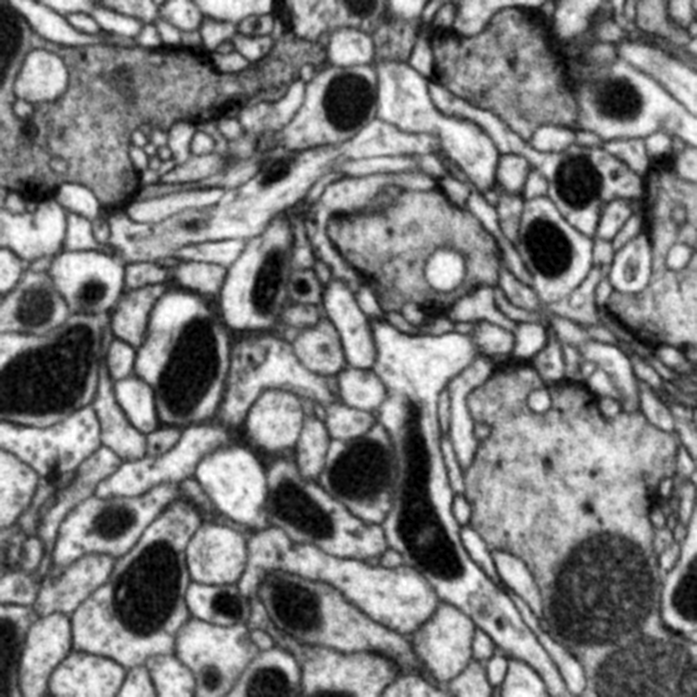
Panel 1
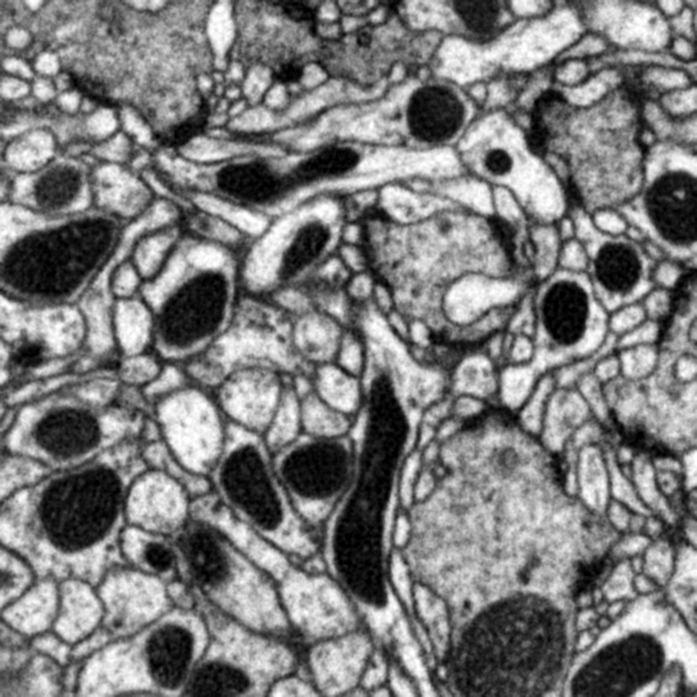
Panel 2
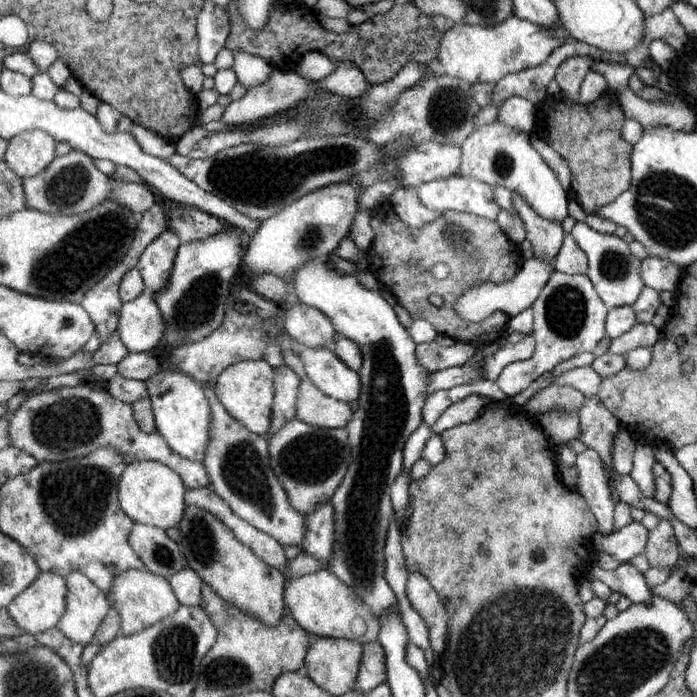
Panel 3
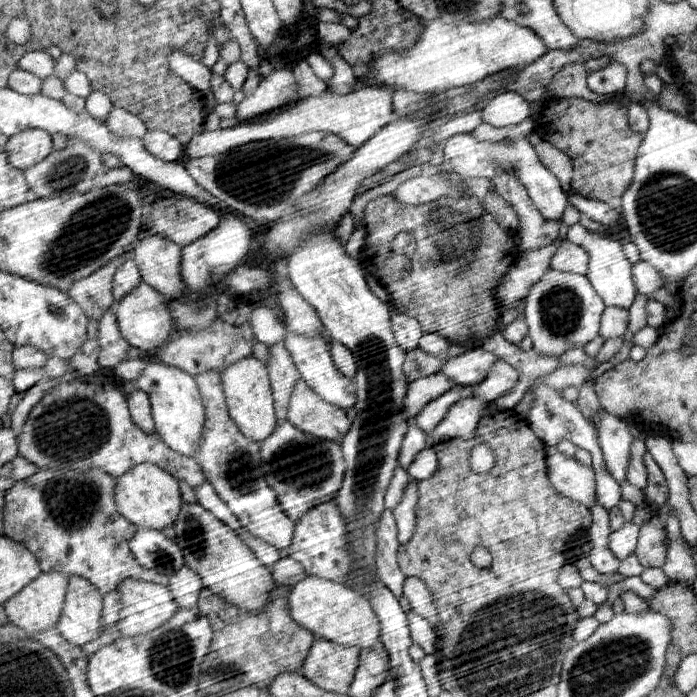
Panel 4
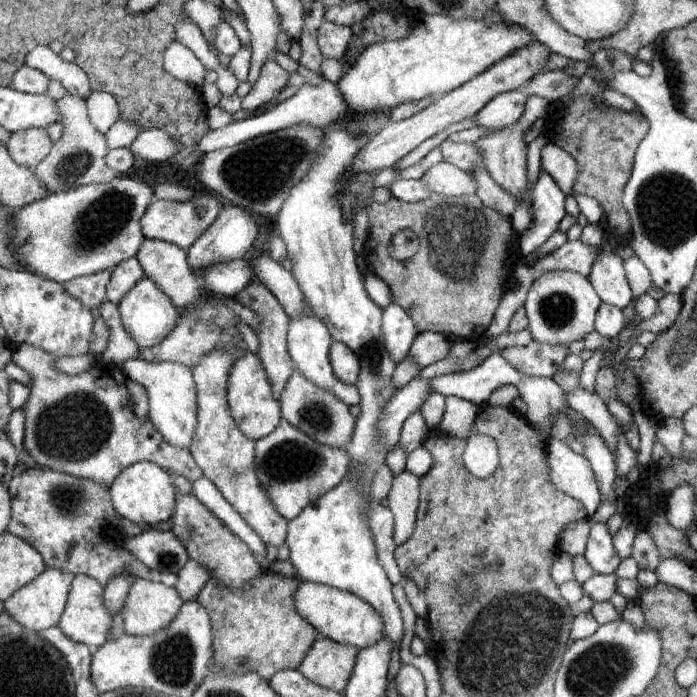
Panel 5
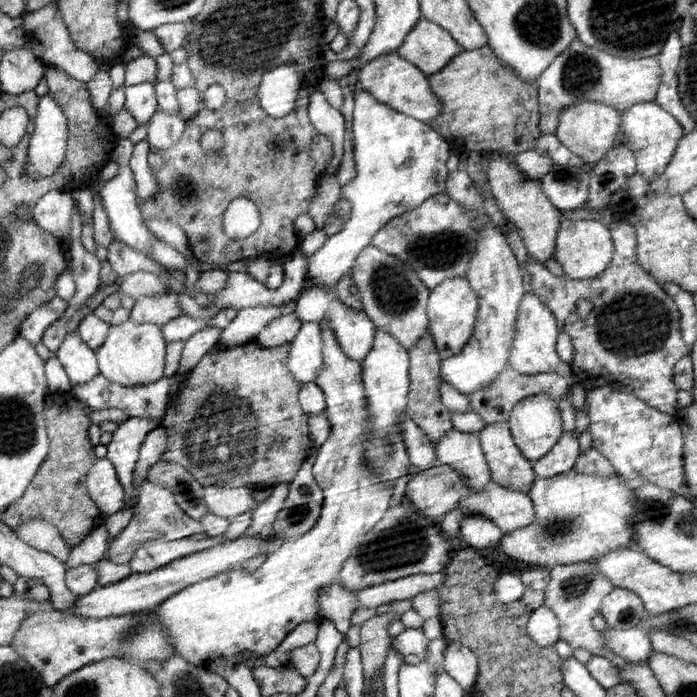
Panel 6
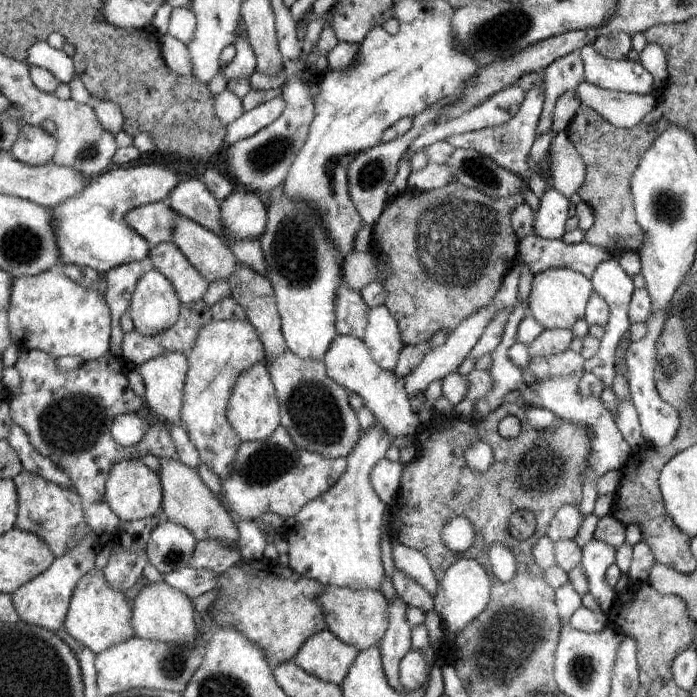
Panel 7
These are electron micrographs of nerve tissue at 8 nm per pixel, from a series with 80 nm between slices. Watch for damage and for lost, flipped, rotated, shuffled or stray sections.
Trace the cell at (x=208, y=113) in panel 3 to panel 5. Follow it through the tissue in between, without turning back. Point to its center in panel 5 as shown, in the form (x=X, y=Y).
(x=272, y=79)

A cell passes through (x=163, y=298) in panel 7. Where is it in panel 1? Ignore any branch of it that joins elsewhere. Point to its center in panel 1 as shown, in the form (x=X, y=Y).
(x=138, y=399)

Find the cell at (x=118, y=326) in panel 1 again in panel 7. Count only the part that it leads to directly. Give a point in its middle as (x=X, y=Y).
(x=191, y=286)

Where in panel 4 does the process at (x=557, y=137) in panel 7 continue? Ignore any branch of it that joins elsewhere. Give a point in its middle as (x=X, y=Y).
(x=558, y=164)

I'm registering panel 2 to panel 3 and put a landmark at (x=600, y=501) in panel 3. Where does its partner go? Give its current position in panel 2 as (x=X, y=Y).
(x=596, y=502)

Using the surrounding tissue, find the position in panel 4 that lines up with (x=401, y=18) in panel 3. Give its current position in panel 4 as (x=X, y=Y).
(x=386, y=24)

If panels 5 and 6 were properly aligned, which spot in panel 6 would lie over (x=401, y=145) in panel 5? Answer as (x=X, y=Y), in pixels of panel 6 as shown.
(x=258, y=538)

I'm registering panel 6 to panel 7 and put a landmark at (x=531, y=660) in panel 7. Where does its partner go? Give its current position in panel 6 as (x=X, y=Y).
(x=228, y=8)

